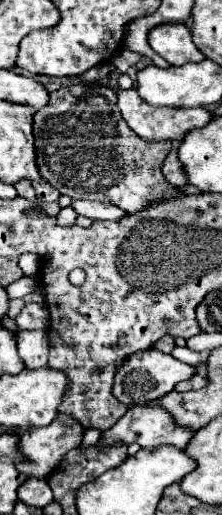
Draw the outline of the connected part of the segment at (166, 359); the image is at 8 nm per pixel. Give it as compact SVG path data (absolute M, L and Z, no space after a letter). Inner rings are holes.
M149 348L149 350L143 350L143 352L131 354L121 364L121 368L115 374L115 382L113 382L113 396L119 402L127 404L127 406L131 406L131 404L143 404L143 402L155 400L155 398L171 392L177 382L189 380L193 374L195 374L193 366L183 364L183 362L175 360L173 356L163 354L163 352L155 350L155 348Z

